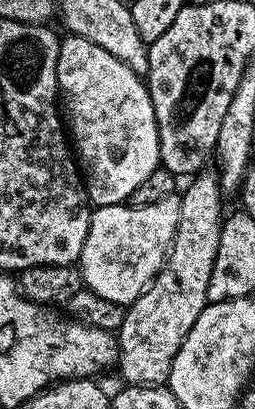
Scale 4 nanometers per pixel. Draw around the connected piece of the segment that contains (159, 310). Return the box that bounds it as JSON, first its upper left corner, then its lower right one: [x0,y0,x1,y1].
[118,173,226,386]

